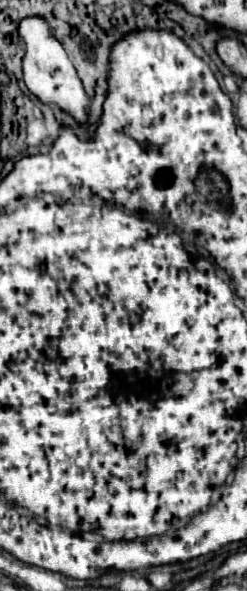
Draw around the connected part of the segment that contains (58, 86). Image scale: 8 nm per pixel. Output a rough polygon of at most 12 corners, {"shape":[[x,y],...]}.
{"shape":[[44,16],[18,26],[24,82],[86,124],[88,98]]}

